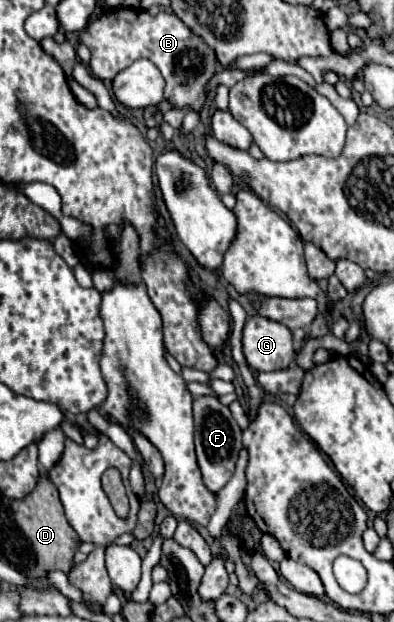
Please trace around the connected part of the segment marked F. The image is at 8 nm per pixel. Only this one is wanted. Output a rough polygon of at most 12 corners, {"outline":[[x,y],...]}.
{"outline":[[194,397],[202,481],[230,481],[242,429],[218,397]]}

